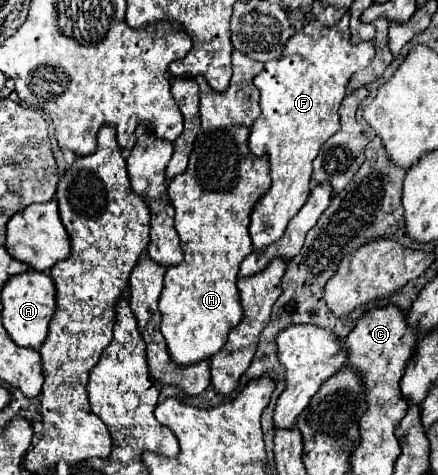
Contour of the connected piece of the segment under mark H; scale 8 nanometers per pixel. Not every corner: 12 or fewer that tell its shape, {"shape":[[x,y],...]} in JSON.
{"shape":[[249,127],[199,133],[167,187],[185,255],[161,333],[177,365],[243,317],[235,281],[271,185]]}

